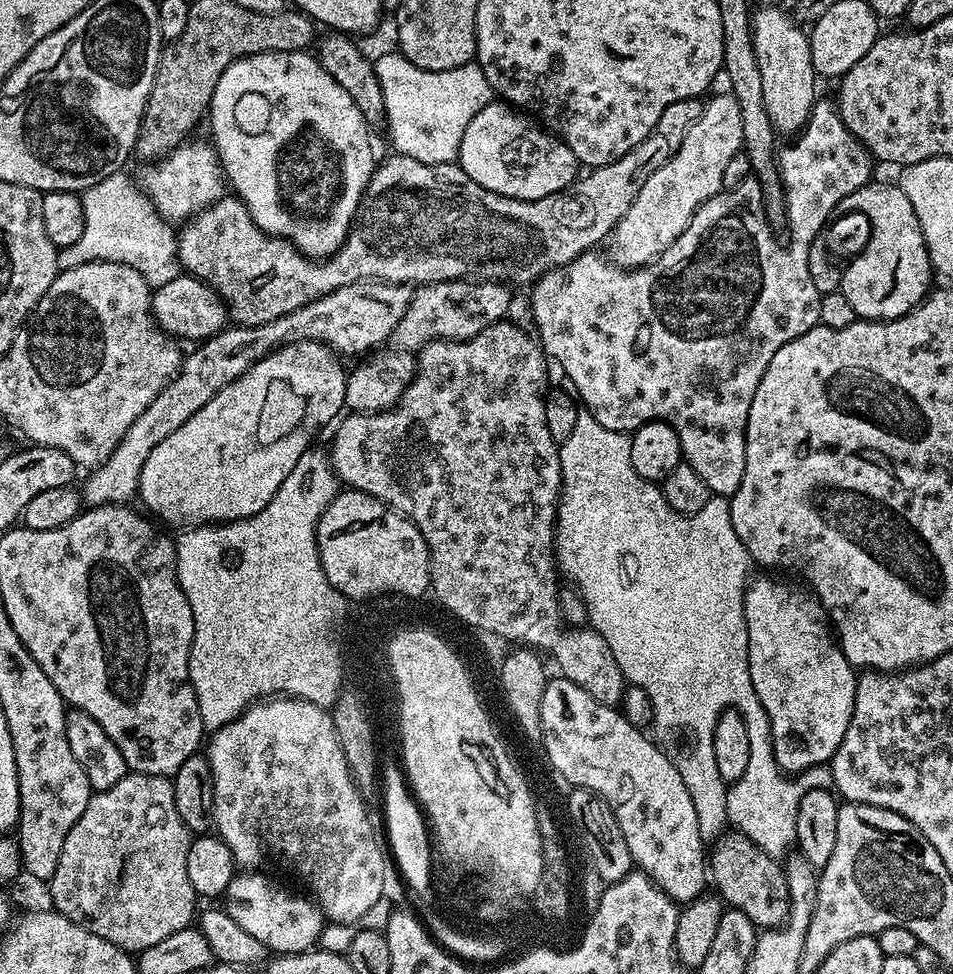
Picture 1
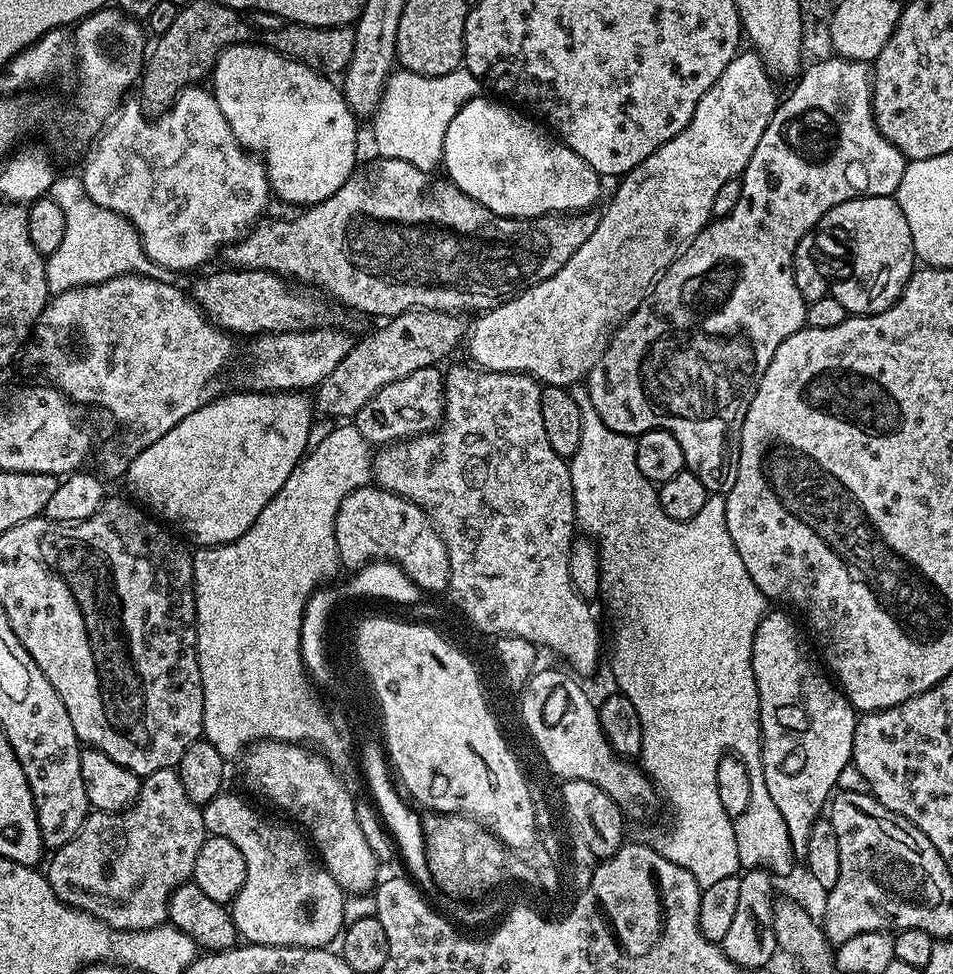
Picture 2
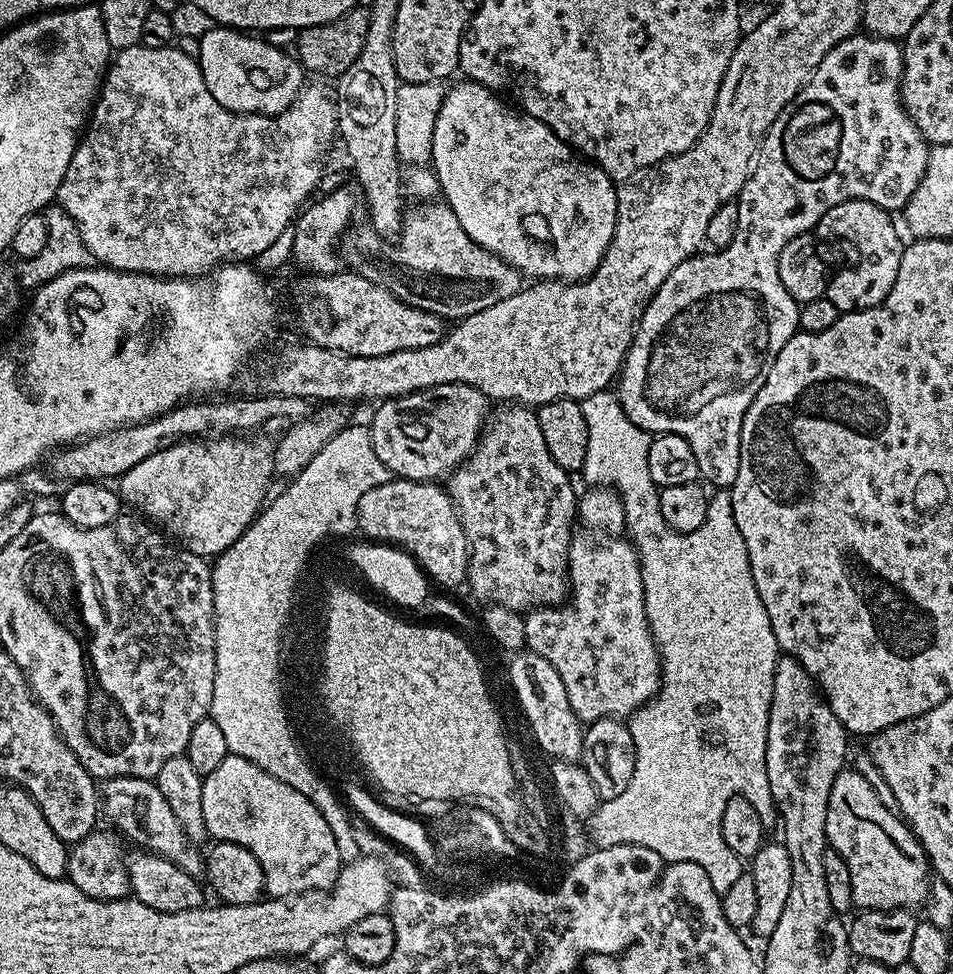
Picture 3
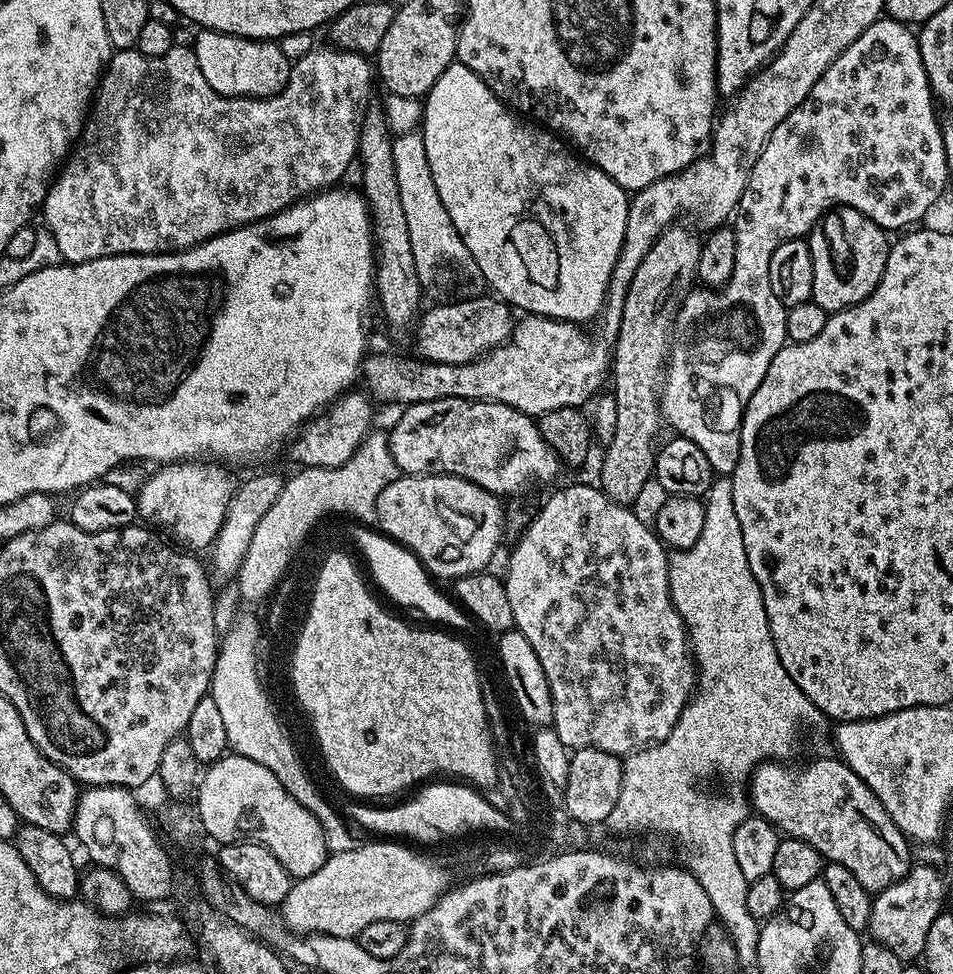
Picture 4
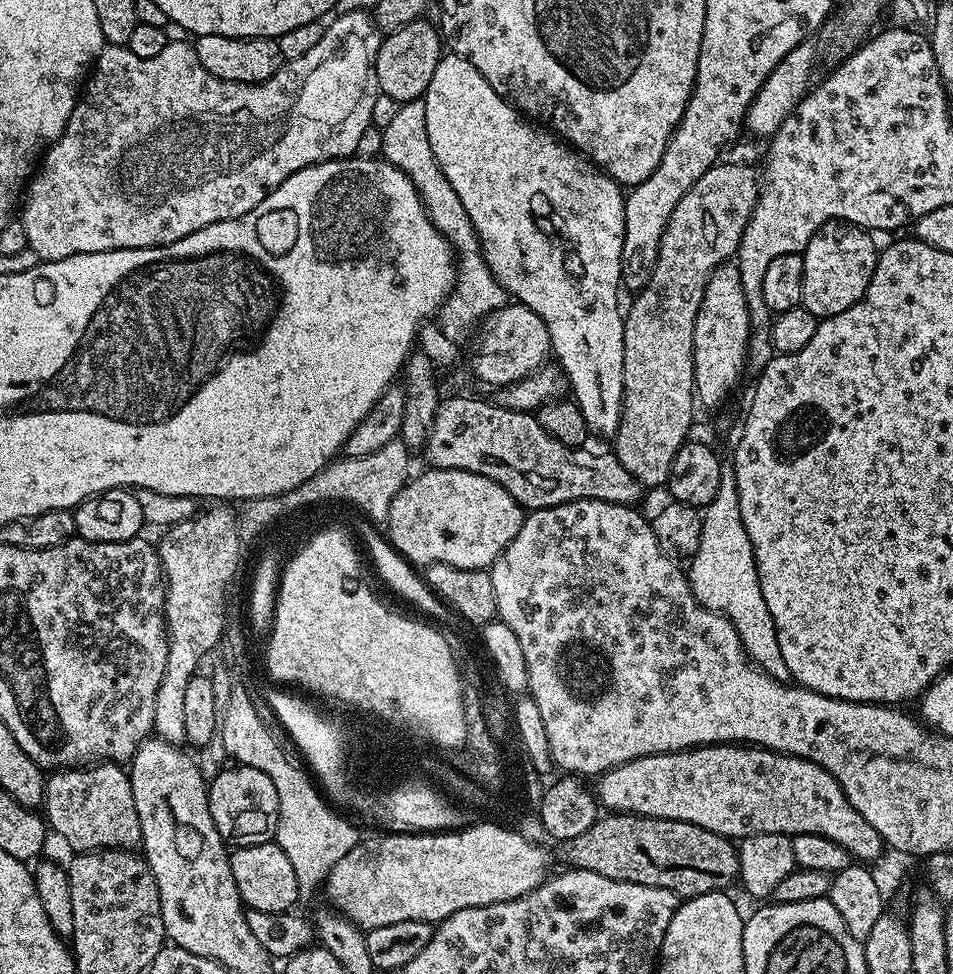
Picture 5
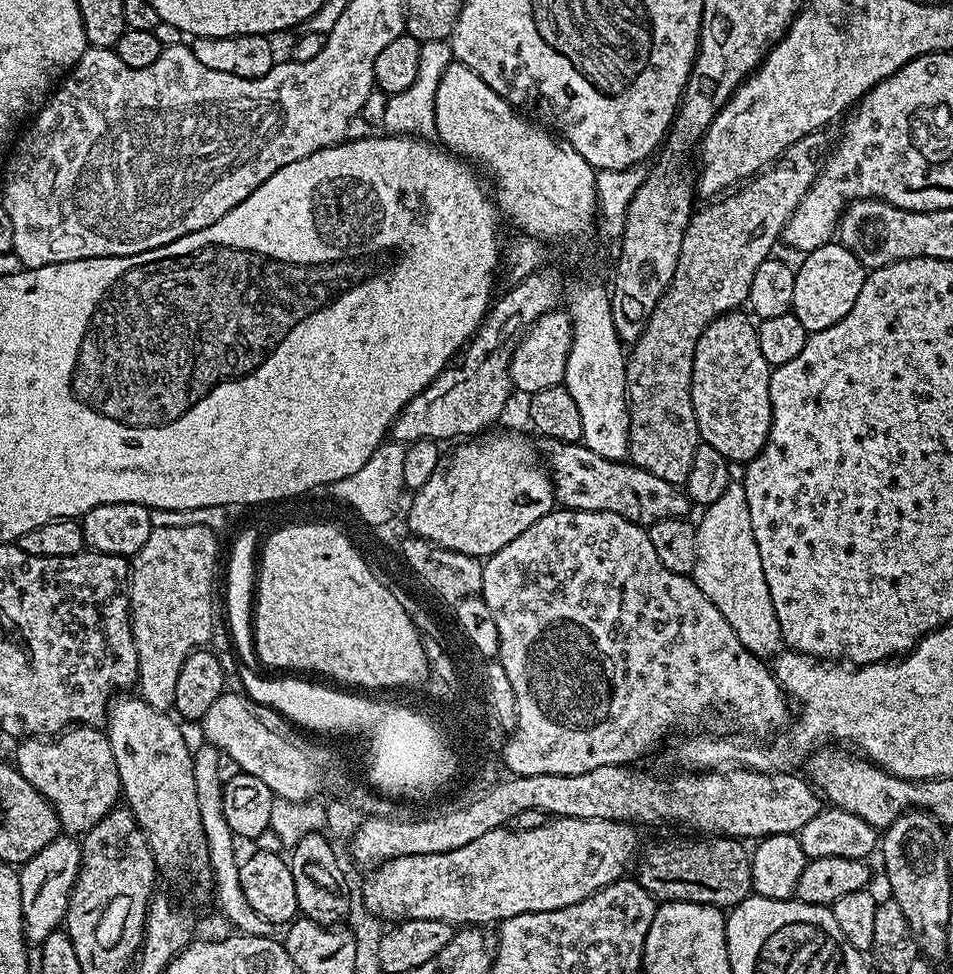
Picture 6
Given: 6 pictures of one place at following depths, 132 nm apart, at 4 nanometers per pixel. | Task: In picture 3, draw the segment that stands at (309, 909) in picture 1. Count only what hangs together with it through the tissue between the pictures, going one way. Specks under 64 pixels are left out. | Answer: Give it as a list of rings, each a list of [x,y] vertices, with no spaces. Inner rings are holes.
[[[229,755],[214,771],[203,777],[202,786],[202,818],[204,831],[213,841],[234,842],[246,846],[254,858],[258,858],[258,866],[262,866],[264,890],[269,897],[301,896],[303,892],[322,892],[332,887],[338,878],[342,861],[338,854],[338,843],[334,842],[334,834],[326,823],[326,818],[306,798],[306,794],[298,794],[294,786],[274,778],[274,774],[266,774],[262,766],[250,762],[241,756]]]

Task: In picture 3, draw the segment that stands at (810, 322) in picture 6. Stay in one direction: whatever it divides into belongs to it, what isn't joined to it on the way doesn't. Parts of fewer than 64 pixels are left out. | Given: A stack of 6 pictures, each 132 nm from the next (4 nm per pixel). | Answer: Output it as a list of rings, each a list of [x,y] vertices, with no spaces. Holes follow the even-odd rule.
[[[847,200],[829,210],[820,219],[819,227],[837,232],[852,251],[853,264],[833,275],[828,281],[827,297],[840,313],[855,312],[857,308],[872,308],[881,304],[898,278],[898,262],[902,262],[905,245],[900,244],[893,213],[865,200]]]

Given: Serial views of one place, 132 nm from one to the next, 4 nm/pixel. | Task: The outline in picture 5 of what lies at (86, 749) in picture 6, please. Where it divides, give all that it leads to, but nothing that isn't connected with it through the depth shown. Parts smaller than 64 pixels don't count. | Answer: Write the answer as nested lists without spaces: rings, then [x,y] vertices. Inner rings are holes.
[[[97,762],[91,766],[56,770],[44,785],[43,811],[46,824],[69,844],[73,853],[99,848],[135,849],[142,838],[138,810],[134,810],[131,775],[121,765]]]

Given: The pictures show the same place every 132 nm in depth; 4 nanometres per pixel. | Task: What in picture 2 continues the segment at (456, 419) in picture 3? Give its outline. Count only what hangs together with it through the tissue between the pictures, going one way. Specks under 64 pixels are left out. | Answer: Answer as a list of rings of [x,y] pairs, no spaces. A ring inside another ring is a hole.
[[[433,366],[414,370],[414,374],[406,374],[406,378],[398,378],[378,394],[374,394],[362,410],[354,417],[356,428],[372,446],[387,446],[398,440],[407,440],[410,436],[419,436],[422,432],[430,432],[440,427],[444,419],[444,372]]]

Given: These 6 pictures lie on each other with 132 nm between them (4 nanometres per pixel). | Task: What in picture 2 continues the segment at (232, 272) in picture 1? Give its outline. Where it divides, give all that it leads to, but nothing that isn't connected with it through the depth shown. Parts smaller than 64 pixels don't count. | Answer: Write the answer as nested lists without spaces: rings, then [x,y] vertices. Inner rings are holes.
[[[372,158],[372,161],[365,168],[364,165],[357,167],[349,180],[334,194],[330,194],[330,198],[326,198],[321,204],[305,207],[301,212],[304,213],[294,217],[293,220],[268,220],[269,218],[264,218],[253,224],[236,243],[223,249],[222,257],[224,256],[225,265],[234,268],[260,268],[264,272],[275,272],[277,276],[283,276],[289,281],[299,282],[301,285],[311,286],[313,289],[321,288],[322,291],[329,292],[334,299],[341,300],[342,303],[349,304],[350,307],[366,312],[370,316],[384,316],[380,318],[391,318],[403,312],[410,312],[414,308],[429,308],[439,312],[455,312],[457,314],[469,314],[468,312],[476,314],[481,310],[496,308],[511,300],[517,292],[524,292],[530,286],[558,274],[558,270],[562,270],[562,266],[566,266],[566,262],[570,262],[570,258],[574,258],[578,246],[582,246],[582,242],[586,242],[586,238],[590,238],[590,234],[594,234],[600,221],[599,215],[592,210],[585,211],[583,215],[553,214],[535,218],[499,216],[486,210],[486,206],[474,202],[474,198],[470,198],[462,190],[458,190],[458,186],[454,186],[451,180],[443,175],[423,172],[418,170],[418,166],[410,166],[410,162],[383,158]]]

